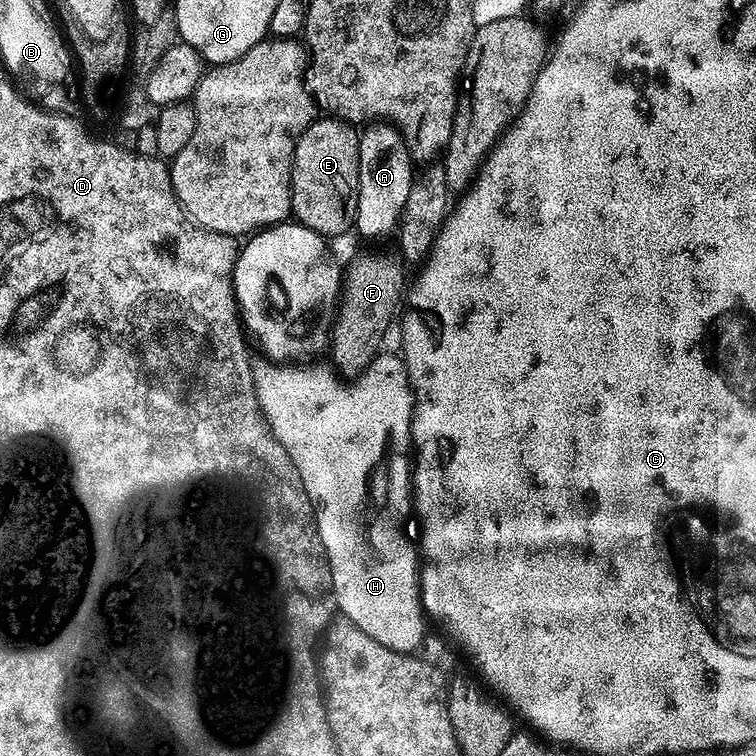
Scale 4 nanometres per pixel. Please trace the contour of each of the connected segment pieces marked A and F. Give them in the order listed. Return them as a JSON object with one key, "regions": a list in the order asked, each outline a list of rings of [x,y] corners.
{"regions":[[[[372,122],[360,132],[360,169],[358,170],[358,210],[355,231],[364,236],[380,236],[397,227],[414,179],[414,161],[404,136],[395,124]]],[[[368,252],[365,256],[354,257],[348,268],[346,264],[343,269],[342,287],[338,297],[340,313],[336,316],[332,336],[330,332],[330,348],[332,344],[332,358],[337,364],[335,367],[341,373],[346,372],[349,375],[347,377],[358,376],[377,356],[381,351],[380,343],[383,342],[392,319],[394,324],[401,311],[402,297],[406,292],[405,265],[395,255],[393,256],[387,256],[384,252]]]]}

